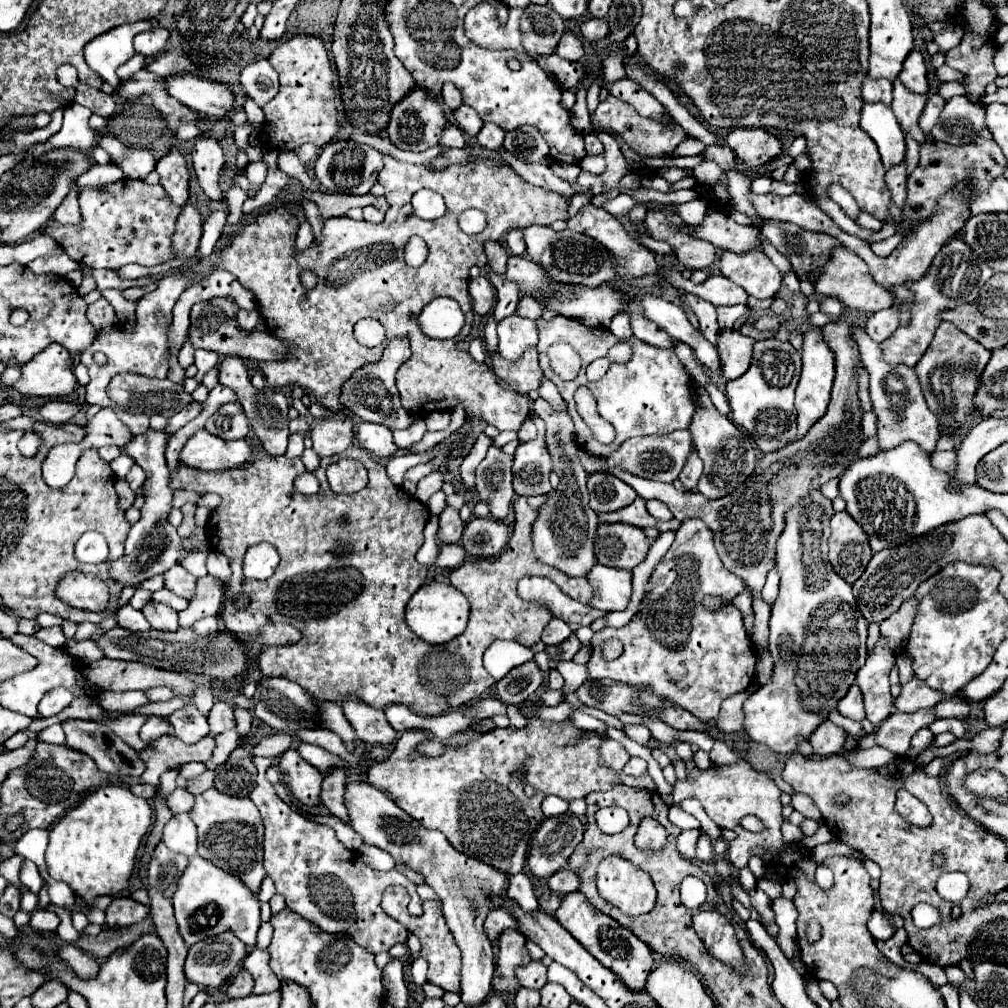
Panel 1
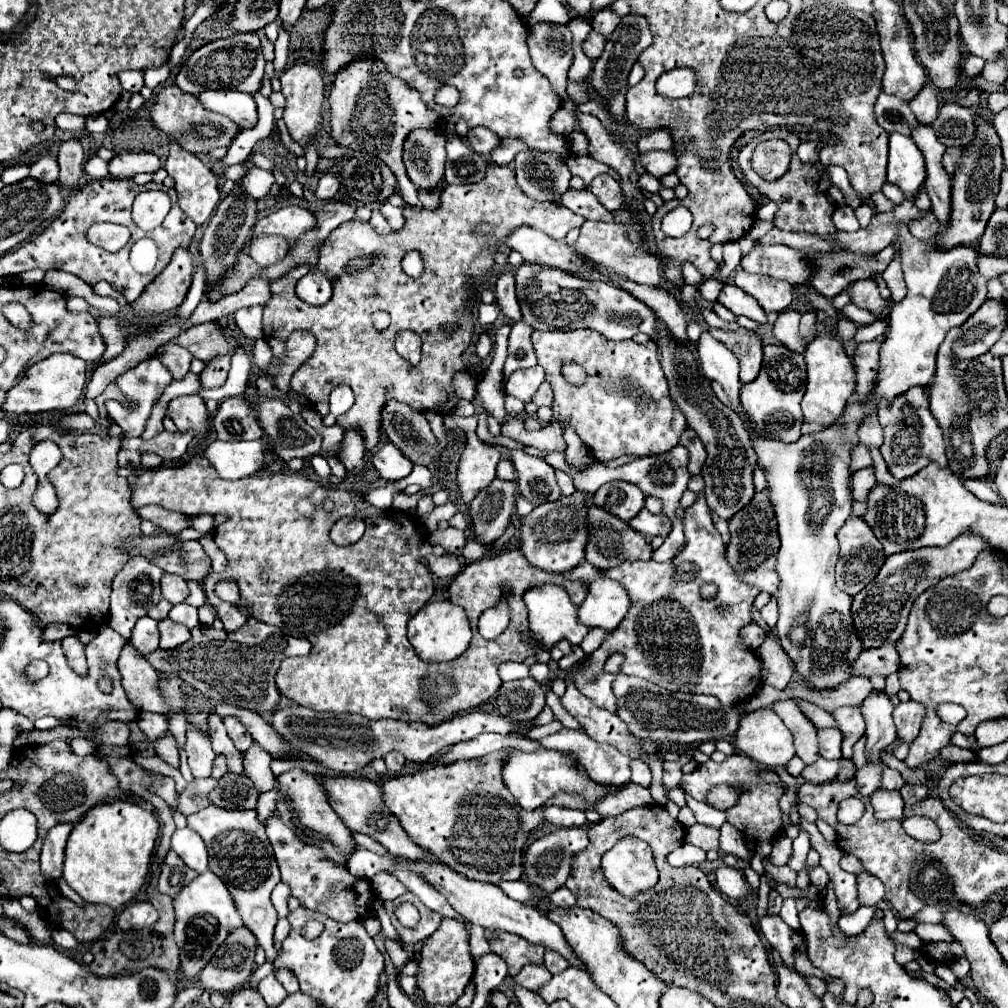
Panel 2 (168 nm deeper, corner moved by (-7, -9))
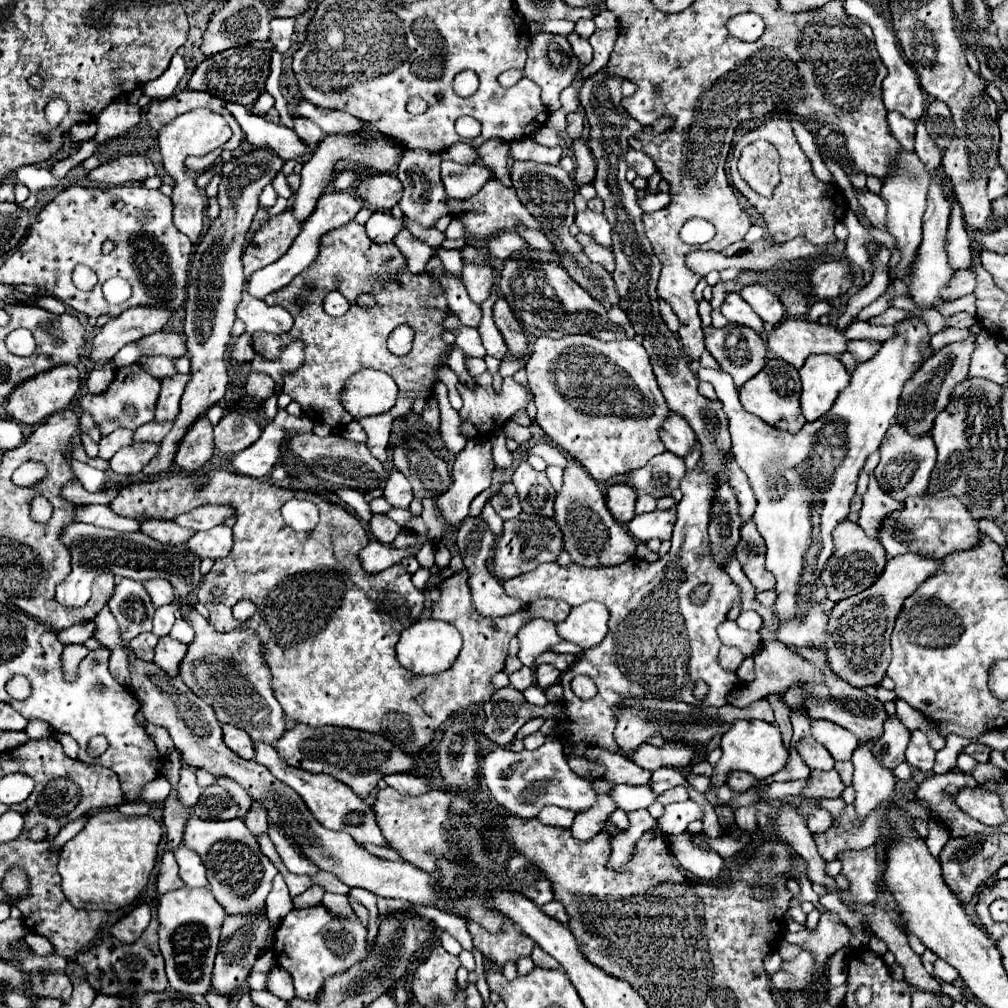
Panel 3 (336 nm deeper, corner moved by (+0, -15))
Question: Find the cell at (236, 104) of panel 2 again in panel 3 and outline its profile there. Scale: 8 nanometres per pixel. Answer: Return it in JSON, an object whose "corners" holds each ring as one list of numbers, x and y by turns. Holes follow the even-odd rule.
{"corners":[[225,102,225,108,233,114,241,130,245,132,247,142,253,148,269,148,277,152,283,160,297,160,301,154,305,154,309,148,301,142,301,138,295,134,295,130,289,130,283,124,267,122,263,116,255,116,249,112,249,108,241,104,229,104]]}

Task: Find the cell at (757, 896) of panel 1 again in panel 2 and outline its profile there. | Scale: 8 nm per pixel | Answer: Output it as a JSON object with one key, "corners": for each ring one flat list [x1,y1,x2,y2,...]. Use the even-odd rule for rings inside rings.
{"corners":[[718,866,714,870,716,874,716,884,720,888,720,892,724,892,728,898,746,898,750,894,748,882,744,880,744,874,730,868,730,866]]}

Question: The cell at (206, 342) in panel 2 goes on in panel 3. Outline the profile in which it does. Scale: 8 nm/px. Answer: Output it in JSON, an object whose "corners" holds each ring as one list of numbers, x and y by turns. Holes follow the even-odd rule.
{"corners":[[159,330,155,334,149,334,141,338,141,348,145,356,169,356,169,358,179,358,187,354,187,344,185,344,185,334,181,332,169,332,169,330]]}

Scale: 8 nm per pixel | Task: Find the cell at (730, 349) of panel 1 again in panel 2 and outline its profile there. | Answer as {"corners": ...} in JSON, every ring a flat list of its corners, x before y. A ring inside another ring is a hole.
{"corners":[[710,328,708,330,718,342,728,346,728,350,738,358,740,362,740,382,752,382,762,366,762,338,754,330,738,328,736,332,732,330,720,330,720,328]]}

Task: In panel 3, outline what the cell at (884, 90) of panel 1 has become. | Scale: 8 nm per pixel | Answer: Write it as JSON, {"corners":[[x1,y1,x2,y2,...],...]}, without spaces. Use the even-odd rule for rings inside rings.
{"corners":[[889,112,889,114,887,114,887,122,889,122,891,134,899,140,899,144,901,144,905,150,913,150,915,122,913,122,913,120,907,120,907,118,901,116,899,112]]}

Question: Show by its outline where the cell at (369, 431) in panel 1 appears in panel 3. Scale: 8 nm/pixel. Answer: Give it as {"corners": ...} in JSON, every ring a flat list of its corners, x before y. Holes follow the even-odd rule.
{"corners":[[395,468,389,472,387,484,385,484,385,500,395,508,409,508,413,500,409,480,405,478,405,474,397,472]]}

